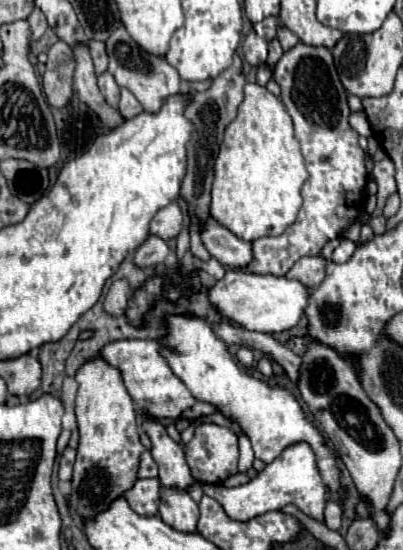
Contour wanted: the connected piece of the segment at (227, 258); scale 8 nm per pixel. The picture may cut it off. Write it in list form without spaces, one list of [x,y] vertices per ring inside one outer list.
[[[214,218],[206,220],[200,234],[208,252],[222,264],[230,268],[246,268],[252,262],[252,244],[236,238],[228,228],[218,224]]]

